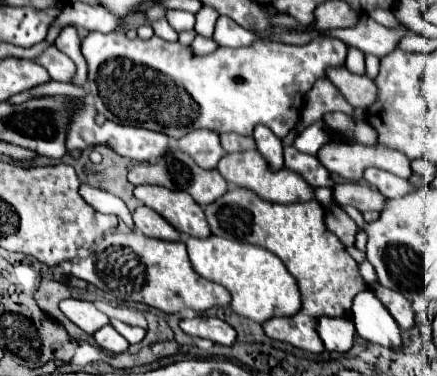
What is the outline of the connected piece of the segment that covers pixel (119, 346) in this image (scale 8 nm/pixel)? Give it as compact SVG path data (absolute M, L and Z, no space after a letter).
M105 325L105 327L101 327L99 331L95 331L95 341L103 347L103 349L107 349L107 351L111 351L111 353L123 353L123 351L127 351L127 347L129 347L129 343L125 341L125 337L121 337L119 333L115 333L115 329L111 327L111 325Z

